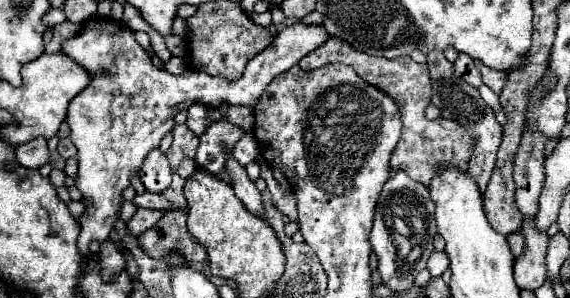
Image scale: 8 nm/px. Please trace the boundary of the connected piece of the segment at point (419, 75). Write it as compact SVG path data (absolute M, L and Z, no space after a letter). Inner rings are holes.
M329 38L323 46L313 50L311 54L307 54L299 62L299 66L303 70L315 70L315 68L333 64L333 62L351 66L359 78L363 78L367 84L375 86L377 90L385 92L389 98L393 98L397 102L399 112L401 112L403 132L401 132L401 142L395 146L395 150L391 154L391 170L393 172L403 170L415 182L429 184L439 168L467 170L467 164L469 164L469 160L473 156L473 148L475 148L475 136L469 134L455 120L433 120L431 122L425 118L425 108L431 104L431 78L429 78L429 70L425 64L417 64L409 56L385 60L385 58L359 54L357 50L351 50L351 46L347 46L347 42L343 42L339 38Z

